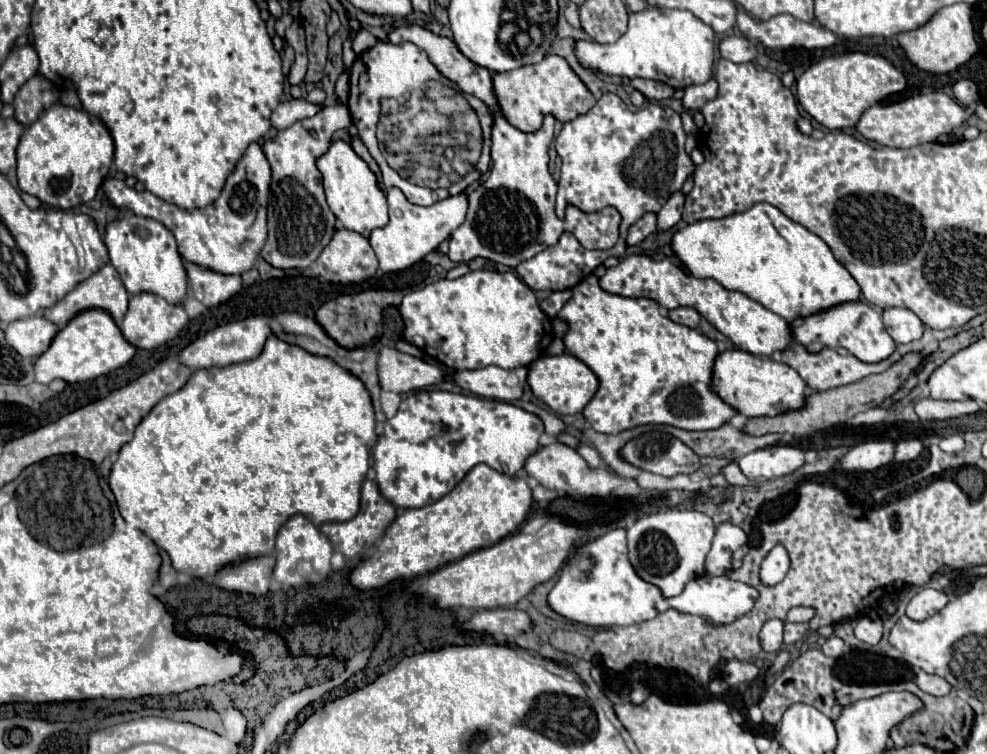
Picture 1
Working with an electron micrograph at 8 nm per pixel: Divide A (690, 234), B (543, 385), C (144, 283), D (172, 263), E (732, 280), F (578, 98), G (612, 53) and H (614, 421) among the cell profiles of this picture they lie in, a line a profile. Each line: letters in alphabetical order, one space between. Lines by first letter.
A E
B
C D
F
G
H

